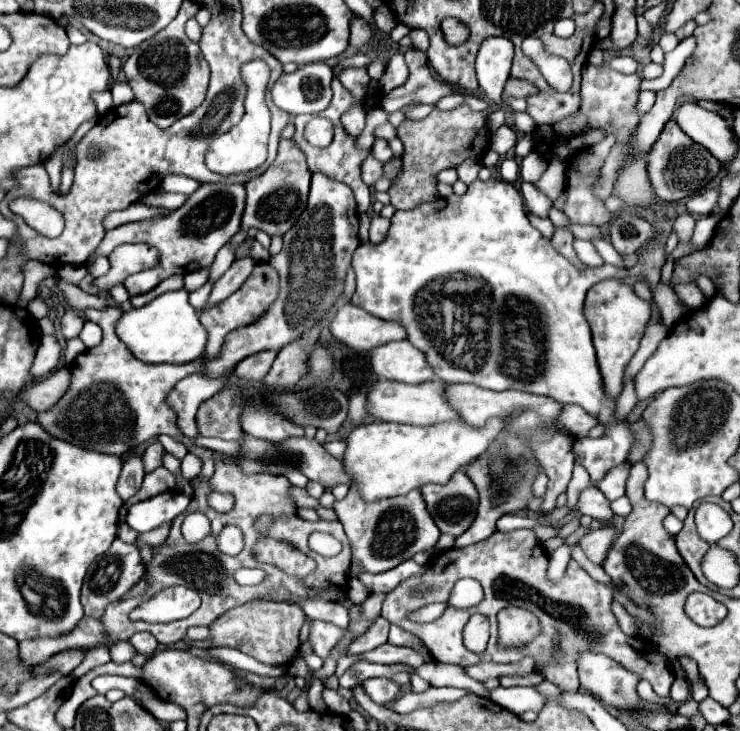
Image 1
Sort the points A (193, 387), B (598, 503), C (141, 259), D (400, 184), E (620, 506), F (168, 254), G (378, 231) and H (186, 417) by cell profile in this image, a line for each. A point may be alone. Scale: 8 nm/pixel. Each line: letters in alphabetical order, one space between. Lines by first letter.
A H
B
C
D
E
F
G

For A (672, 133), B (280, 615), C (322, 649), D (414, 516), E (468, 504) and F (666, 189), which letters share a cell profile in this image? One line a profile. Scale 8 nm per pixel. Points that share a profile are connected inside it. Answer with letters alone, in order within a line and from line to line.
A F
B
C
D
E

